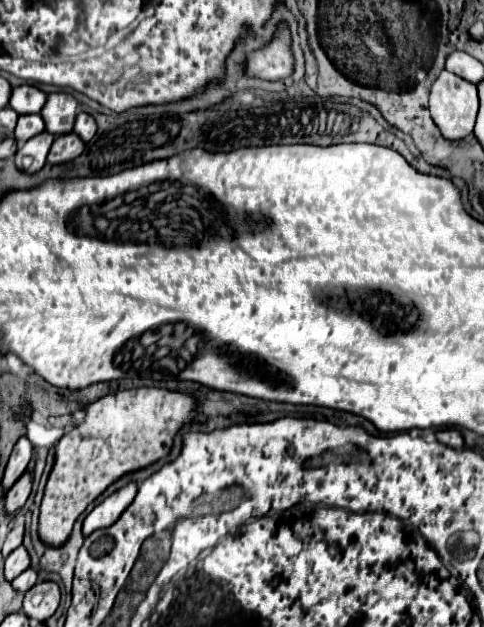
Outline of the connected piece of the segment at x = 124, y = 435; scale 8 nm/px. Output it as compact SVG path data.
M140 387L121 390L114 395L106 395L96 403L86 407L86 421L78 425L72 433L66 433L56 445L56 463L48 477L42 507L40 507L40 535L48 545L62 545L72 531L78 515L92 503L110 483L120 479L122 475L136 471L140 467L152 465L156 459L166 457L172 445L172 435L194 417L196 401L190 395L168 391L160 387Z

